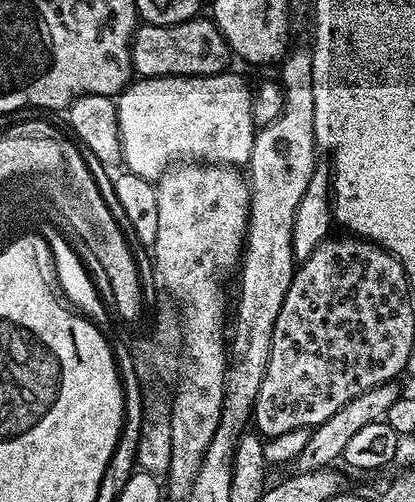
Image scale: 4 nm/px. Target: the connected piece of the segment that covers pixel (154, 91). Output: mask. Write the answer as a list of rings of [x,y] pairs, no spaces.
[[[226,70],[214,76],[154,76],[137,78],[116,97],[119,138],[124,167],[139,178],[158,181],[178,162],[218,163],[222,166],[248,165],[253,149],[253,88],[239,73]]]

